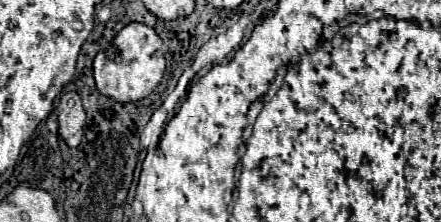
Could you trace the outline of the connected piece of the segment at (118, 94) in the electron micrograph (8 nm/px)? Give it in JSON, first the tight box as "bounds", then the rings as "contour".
{"bounds":[93,23,165,103],"contour":[[[129,23],[123,27],[113,39],[113,53],[99,51],[93,61],[93,73],[97,91],[105,97],[111,97],[121,103],[131,103],[147,97],[163,79],[165,73],[165,57],[163,57],[163,41],[155,33],[155,29],[145,23]]]}

